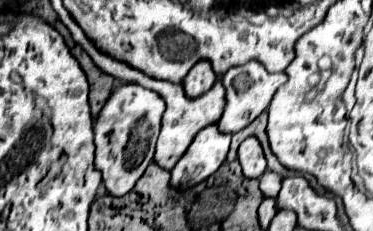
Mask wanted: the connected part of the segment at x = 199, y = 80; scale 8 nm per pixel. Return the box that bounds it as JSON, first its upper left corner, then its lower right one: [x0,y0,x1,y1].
[183,60,217,98]

